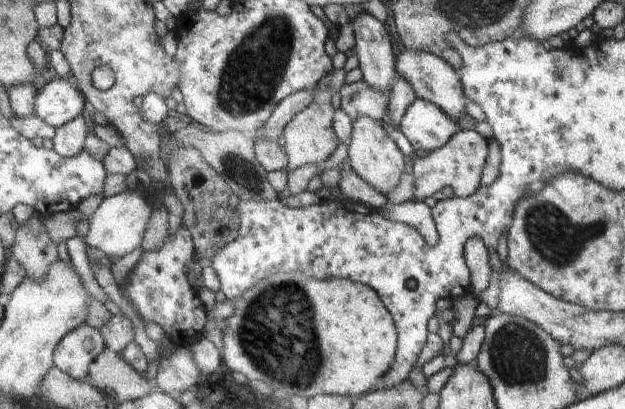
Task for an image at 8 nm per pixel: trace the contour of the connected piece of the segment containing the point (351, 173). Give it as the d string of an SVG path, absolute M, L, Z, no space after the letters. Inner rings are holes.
M349 156L342 161L337 169L341 171L341 175L343 175L339 187L342 190L342 194L346 196L346 199L365 203L376 210L381 207L381 205L385 205L389 202L386 197L370 187L359 177L351 165Z

